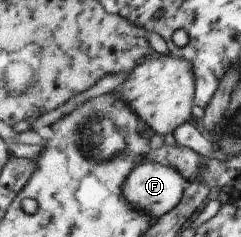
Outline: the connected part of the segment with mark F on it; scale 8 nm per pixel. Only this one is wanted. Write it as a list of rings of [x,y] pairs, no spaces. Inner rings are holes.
[[[147,162],[131,171],[122,191],[134,209],[157,220],[181,202],[186,191],[185,181],[173,167]]]

